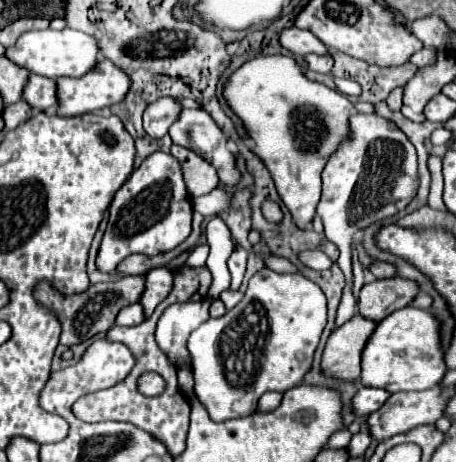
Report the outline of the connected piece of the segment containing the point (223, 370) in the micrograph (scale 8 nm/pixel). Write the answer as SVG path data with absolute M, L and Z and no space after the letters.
M261 269L249 279L245 297L237 307L227 311L219 319L205 321L189 337L187 349L193 359L195 375L195 395L205 405L213 421L225 421L233 417L245 417L255 413L257 401L267 391L281 391L301 383L303 375L309 371L313 353L317 349L321 331L327 323L327 303L325 295L311 279L301 273L275 273L271 269Z

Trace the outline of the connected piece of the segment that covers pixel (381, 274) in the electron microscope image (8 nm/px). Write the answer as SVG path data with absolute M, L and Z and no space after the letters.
M377 261L375 265L369 265L369 273L371 273L375 279L387 279L387 277L393 277L393 275L395 275L395 267L389 265L389 263Z

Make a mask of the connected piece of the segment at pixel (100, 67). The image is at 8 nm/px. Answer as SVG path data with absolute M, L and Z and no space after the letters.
M99 59L97 65L79 79L71 79L71 77L57 79L57 103L59 103L57 115L73 117L73 115L83 115L83 113L91 113L95 109L115 105L123 99L123 93L127 93L127 85L131 85L131 83L127 81L127 75L121 69L117 69L107 59Z

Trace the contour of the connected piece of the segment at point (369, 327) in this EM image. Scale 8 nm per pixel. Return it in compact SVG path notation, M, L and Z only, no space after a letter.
M355 315L343 327L333 331L323 349L321 371L327 377L335 377L339 381L357 381L361 373L361 349L373 333L375 325L375 321L367 321L361 315Z

